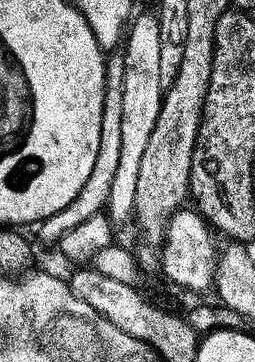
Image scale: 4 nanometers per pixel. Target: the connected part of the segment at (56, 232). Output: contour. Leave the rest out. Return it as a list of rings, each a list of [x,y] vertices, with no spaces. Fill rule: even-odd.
[[[116,54],[108,60],[108,77],[106,78],[106,106],[102,114],[102,140],[98,150],[98,160],[94,162],[94,174],[82,186],[82,194],[66,206],[58,214],[43,221],[39,225],[38,231],[46,243],[52,246],[59,245],[61,240],[74,230],[74,226],[82,226],[82,222],[90,222],[90,218],[101,215],[107,209],[110,202],[110,190],[114,190],[114,178],[118,175],[118,162],[122,162],[122,90],[126,82],[126,66],[123,55]]]

